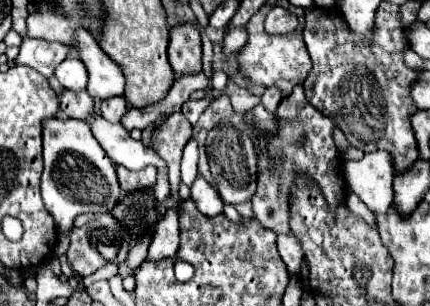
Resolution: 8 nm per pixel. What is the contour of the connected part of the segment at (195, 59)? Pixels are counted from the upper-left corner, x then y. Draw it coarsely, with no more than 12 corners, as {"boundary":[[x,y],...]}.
{"boundary":[[171,30],[169,64],[177,76],[201,72],[201,36]]}

